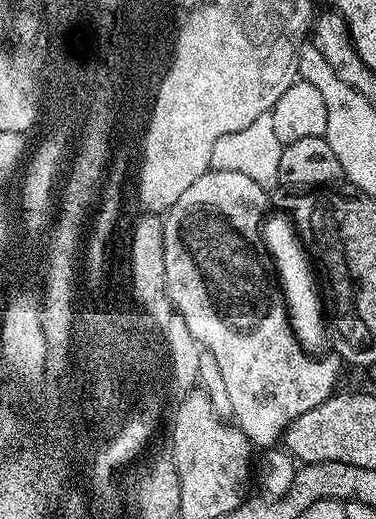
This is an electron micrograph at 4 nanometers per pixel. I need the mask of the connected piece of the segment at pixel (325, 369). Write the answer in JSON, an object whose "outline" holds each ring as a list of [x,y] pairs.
{"outline":[[[209,169],[204,176],[200,176],[200,180],[196,180],[196,184],[192,184],[192,188],[188,188],[188,192],[184,192],[184,196],[180,196],[180,200],[176,200],[174,206],[165,211],[162,231],[164,232],[166,294],[171,297],[171,302],[180,317],[184,318],[188,332],[199,344],[204,344],[205,349],[216,360],[216,364],[220,364],[220,376],[224,376],[224,385],[228,388],[228,396],[232,399],[232,418],[238,429],[246,434],[246,439],[255,447],[274,448],[283,441],[286,429],[300,416],[304,416],[304,412],[312,412],[312,408],[316,408],[328,401],[329,398],[334,397],[336,393],[334,385],[338,382],[338,373],[344,370],[344,363],[337,356],[319,360],[317,357],[306,354],[304,348],[297,342],[293,328],[290,326],[285,296],[276,281],[274,264],[262,243],[260,227],[268,214],[266,198],[268,198],[267,191],[262,190],[260,184],[256,184],[248,176],[244,176],[240,172],[220,172]]]}

